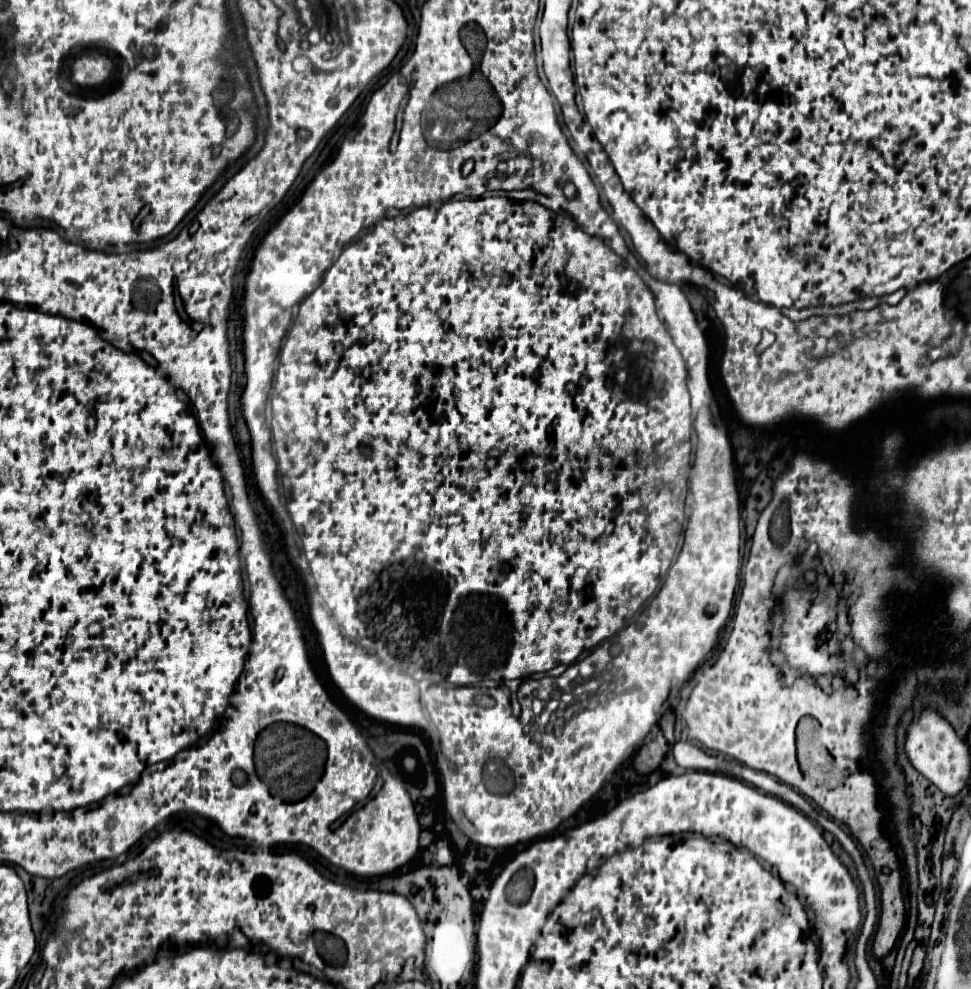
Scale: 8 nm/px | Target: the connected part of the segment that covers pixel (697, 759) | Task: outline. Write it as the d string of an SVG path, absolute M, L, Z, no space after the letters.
M677 743L673 747L673 757L675 757L677 765L683 767L683 769L695 769L695 771L701 769L701 771L715 773L717 767L719 767L723 771L723 761L703 753L699 747L689 745L689 743Z

